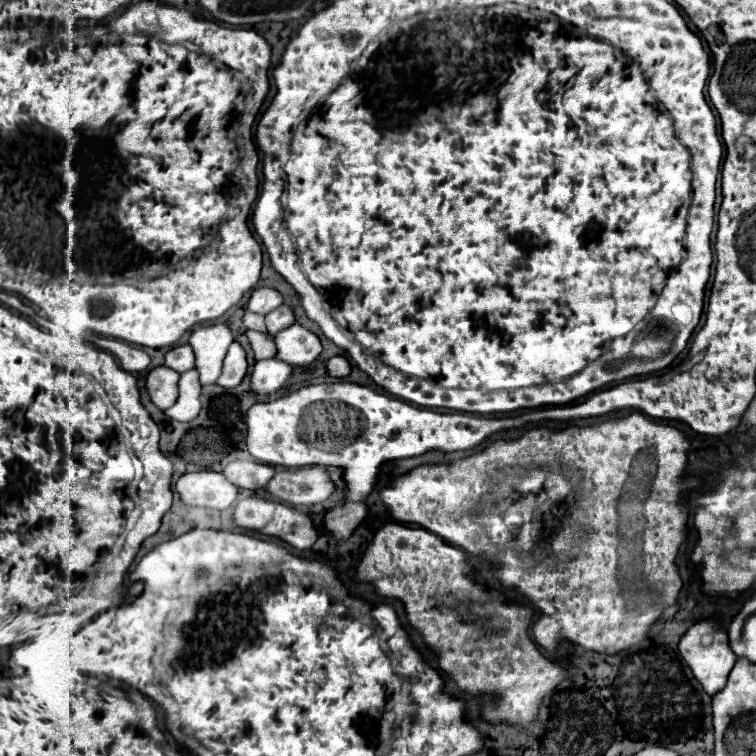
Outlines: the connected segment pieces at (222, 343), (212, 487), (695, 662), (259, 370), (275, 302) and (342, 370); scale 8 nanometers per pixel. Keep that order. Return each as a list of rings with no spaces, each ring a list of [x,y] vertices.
[[[212,324],[212,326],[198,326],[192,334],[188,344],[196,356],[196,370],[200,374],[200,384],[214,384],[222,372],[222,360],[232,344],[232,334],[226,324]]]
[[[196,470],[186,472],[176,482],[176,492],[186,506],[226,510],[236,502],[238,488],[220,472]]]
[[[718,618],[696,622],[680,640],[680,654],[686,660],[686,664],[692,668],[694,676],[702,684],[702,688],[708,692],[708,696],[714,696],[718,690],[724,688],[728,682],[728,674],[736,664],[736,656],[732,656],[730,644],[728,644],[728,632],[720,626]]]
[[[276,358],[258,360],[252,370],[252,376],[250,376],[250,390],[254,394],[268,396],[286,384],[290,372],[292,372],[292,368],[288,364],[284,364],[282,360],[276,360]]]
[[[254,288],[252,296],[246,304],[246,310],[256,312],[256,314],[268,314],[274,308],[278,308],[280,304],[282,304],[280,292],[272,290],[272,288]]]
[[[344,356],[330,358],[328,364],[326,364],[326,368],[328,368],[328,374],[332,378],[346,378],[350,374],[350,362]]]

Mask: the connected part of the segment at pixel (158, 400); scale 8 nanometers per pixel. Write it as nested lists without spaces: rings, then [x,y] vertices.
[[[164,366],[152,368],[146,376],[146,390],[156,408],[168,410],[178,396],[178,374]]]

